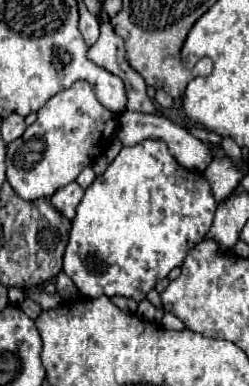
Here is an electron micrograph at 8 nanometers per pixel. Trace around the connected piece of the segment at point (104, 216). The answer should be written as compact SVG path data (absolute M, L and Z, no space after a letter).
M148 138L134 146L126 146L106 168L106 172L96 176L76 208L70 242L64 254L64 272L88 298L106 294L108 298L126 296L140 302L158 280L166 278L172 268L182 266L188 250L192 250L208 234L214 212L216 198L206 176L180 166L162 140Z

